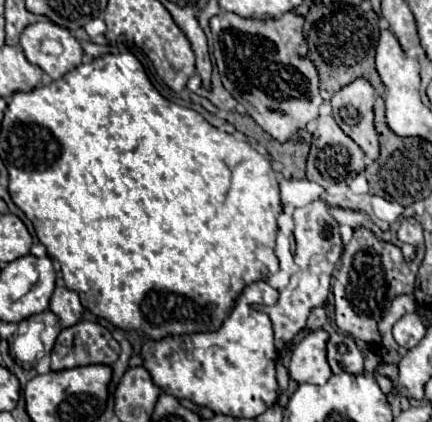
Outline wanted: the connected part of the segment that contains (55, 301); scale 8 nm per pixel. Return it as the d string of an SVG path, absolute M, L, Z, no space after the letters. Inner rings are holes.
M56 287L50 299L50 311L54 311L60 317L62 327L70 327L72 323L78 323L82 319L82 303L76 291L70 291L66 287Z

